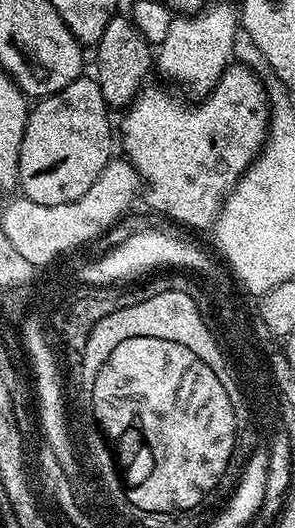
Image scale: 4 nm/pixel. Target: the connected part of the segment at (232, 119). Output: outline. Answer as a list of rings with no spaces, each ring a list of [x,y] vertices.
[[[231,65],[222,74],[222,81],[201,101],[185,107],[162,87],[143,86],[134,102],[125,108],[122,119],[122,147],[125,158],[133,161],[144,184],[144,199],[158,211],[187,223],[190,227],[213,228],[226,196],[239,179],[262,154],[266,132],[272,118],[266,87],[250,67]]]

